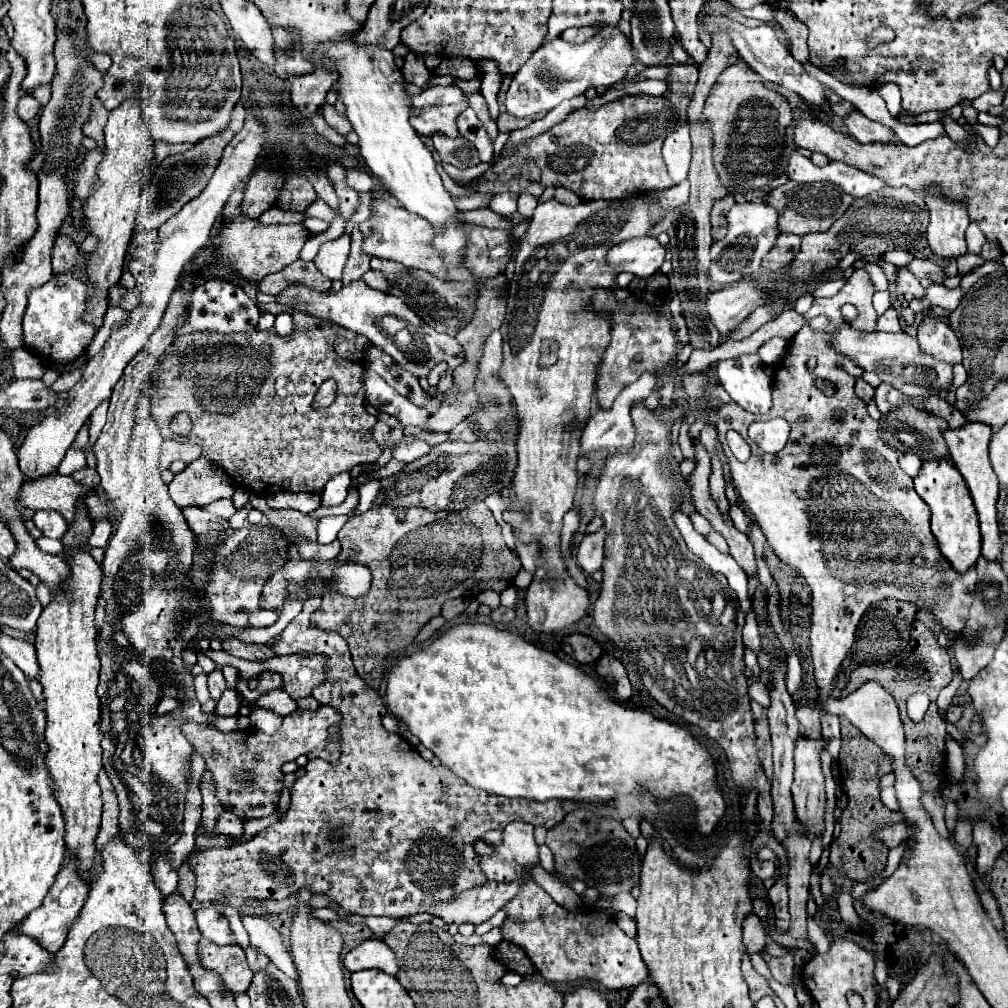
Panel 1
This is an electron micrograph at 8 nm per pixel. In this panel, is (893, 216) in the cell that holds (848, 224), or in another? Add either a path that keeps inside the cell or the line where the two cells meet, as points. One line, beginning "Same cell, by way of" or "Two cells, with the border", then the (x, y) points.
Same cell, by way of (870, 209)

